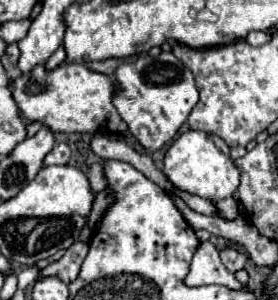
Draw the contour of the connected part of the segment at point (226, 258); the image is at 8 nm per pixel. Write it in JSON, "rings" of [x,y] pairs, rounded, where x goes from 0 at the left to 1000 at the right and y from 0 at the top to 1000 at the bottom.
{"rings":[[[817,827],[817,833],[795,840],[795,873],[838,913],[881,887],[881,867],[888,867],[888,853],[867,833],[853,833],[853,827]]]}

